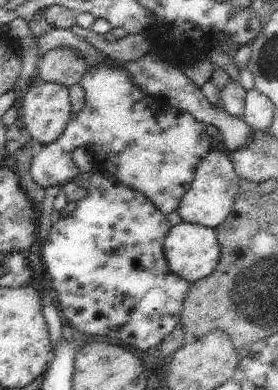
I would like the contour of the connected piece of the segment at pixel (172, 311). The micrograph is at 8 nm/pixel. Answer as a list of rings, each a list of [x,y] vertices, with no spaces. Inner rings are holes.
[[[85,172],[74,181],[82,190],[77,207],[66,218],[52,224],[37,254],[49,272],[51,287],[57,292],[61,318],[81,332],[91,334],[93,339],[143,351],[159,347],[180,324],[182,305],[191,289],[191,283],[172,272],[165,259],[164,240],[171,230],[170,222],[145,194],[120,184],[109,175]]]

